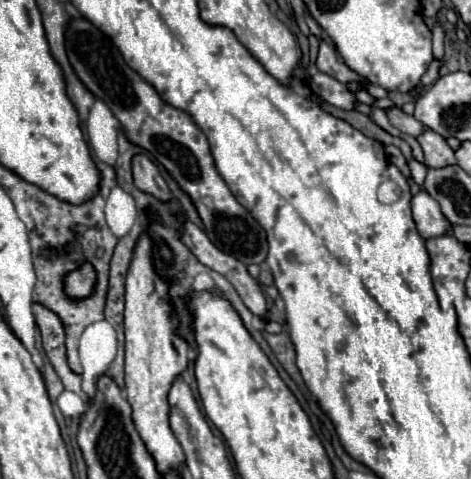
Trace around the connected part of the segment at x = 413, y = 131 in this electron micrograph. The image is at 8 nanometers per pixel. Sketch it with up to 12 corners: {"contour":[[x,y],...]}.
{"contour":[[400,108],[386,110],[392,126],[410,136],[420,136],[426,128]]}

